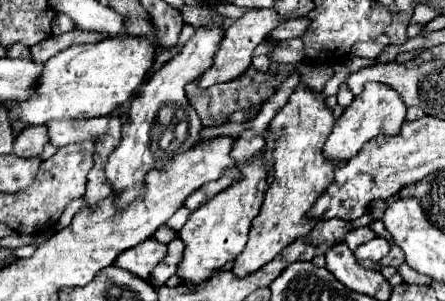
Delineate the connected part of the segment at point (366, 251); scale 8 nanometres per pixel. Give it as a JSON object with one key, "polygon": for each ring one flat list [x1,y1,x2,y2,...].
{"polygon":[[373,238,371,242,361,244,355,250,355,256,357,256,357,260,379,262,379,260,383,260,389,254,389,250,391,250,391,246,389,246,389,242,385,238]]}

